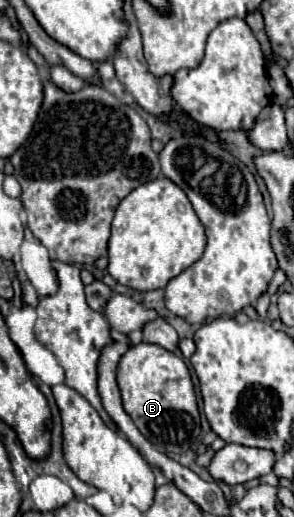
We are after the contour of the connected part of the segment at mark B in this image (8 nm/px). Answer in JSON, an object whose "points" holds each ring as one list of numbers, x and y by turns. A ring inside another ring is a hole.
{"points":[[151,343,133,345,119,359,117,385,123,399,123,409,127,415,131,415,141,435,155,449,167,453,185,453,199,437,201,419,193,381,187,365,175,353]]}

